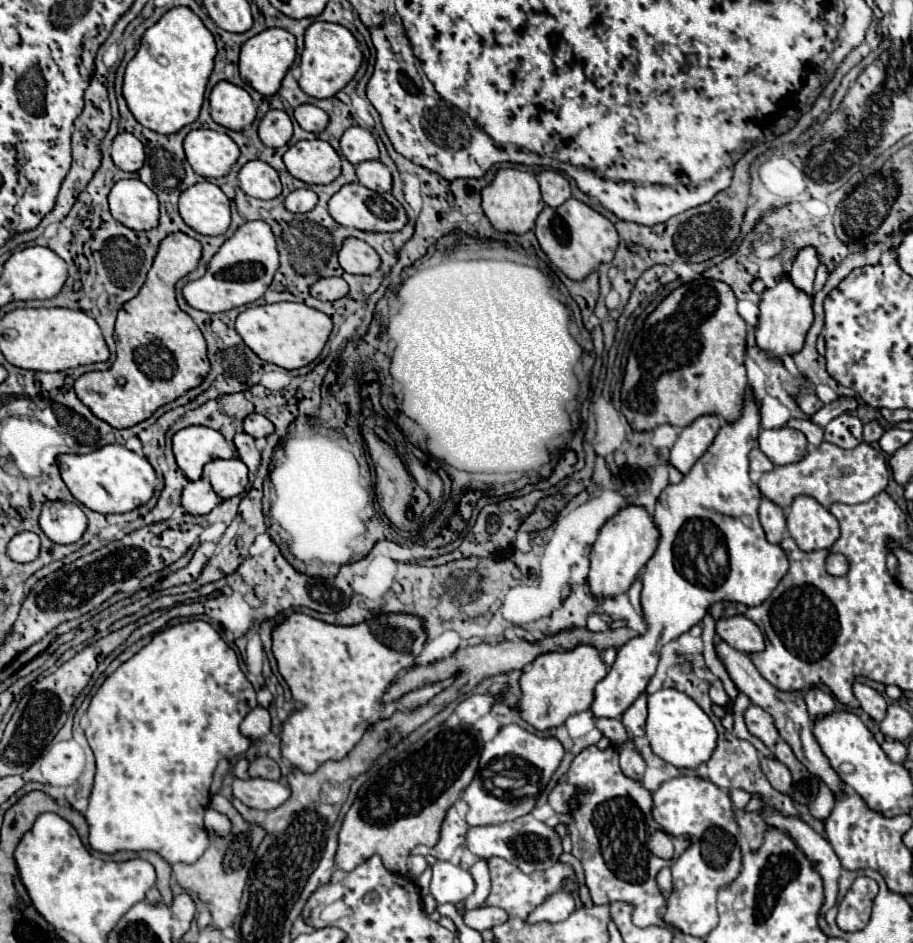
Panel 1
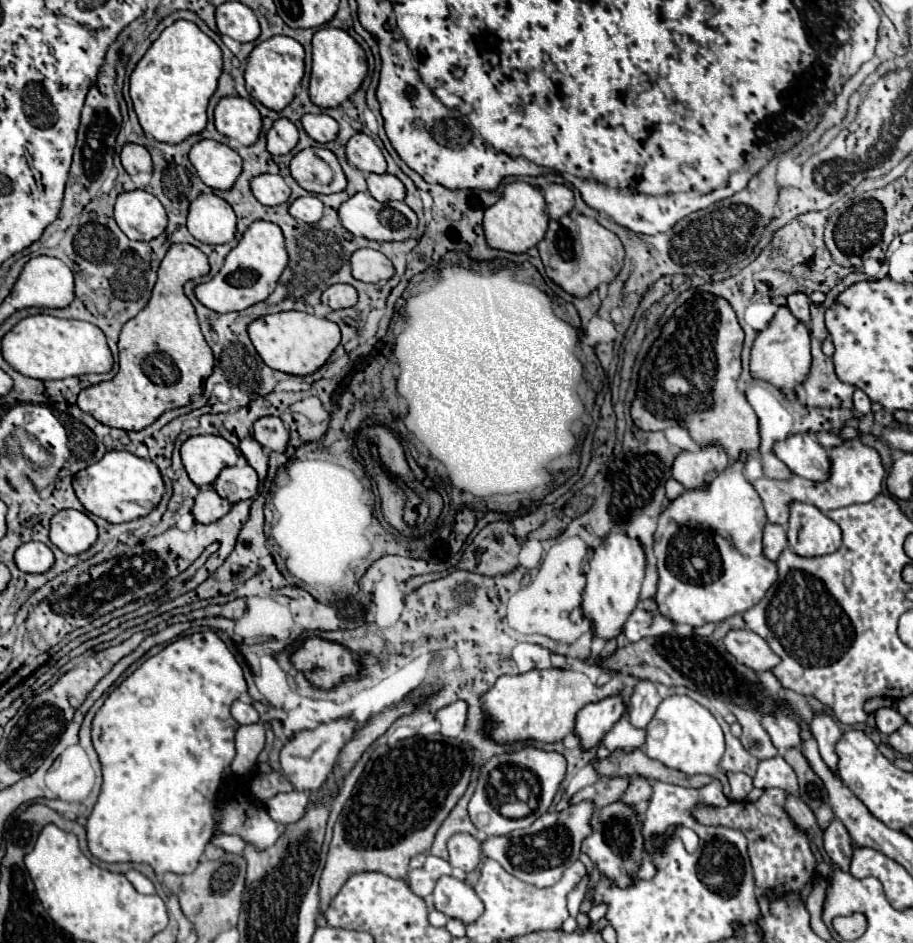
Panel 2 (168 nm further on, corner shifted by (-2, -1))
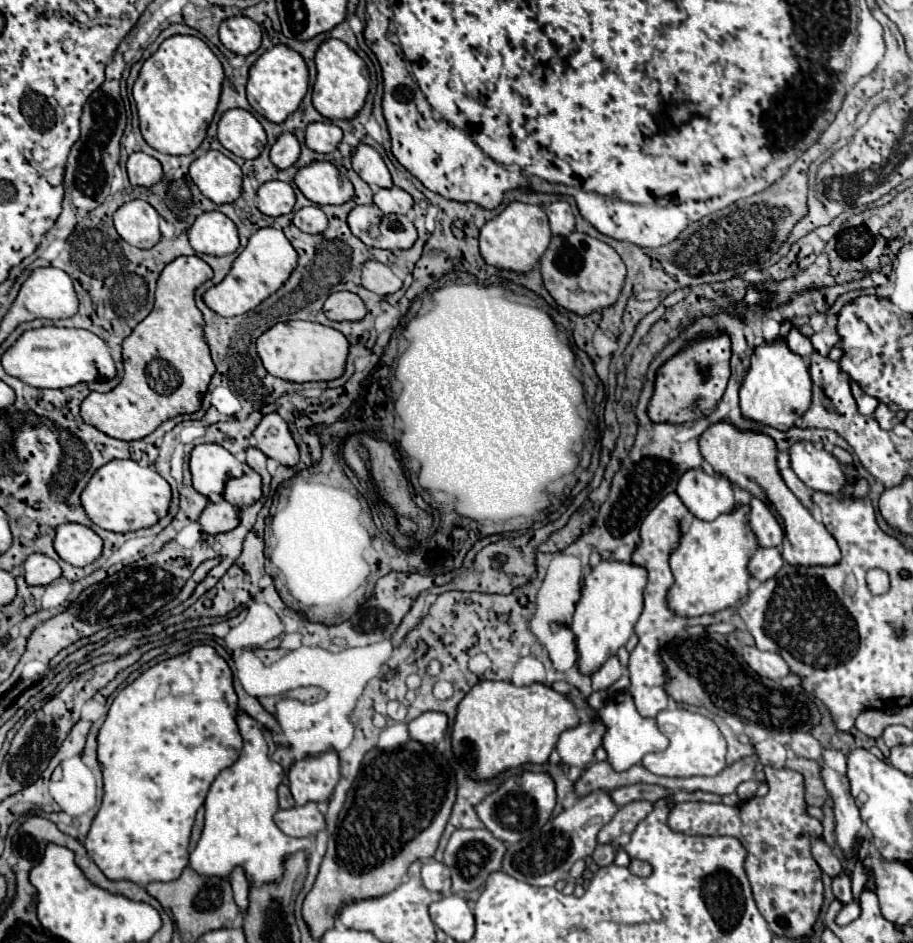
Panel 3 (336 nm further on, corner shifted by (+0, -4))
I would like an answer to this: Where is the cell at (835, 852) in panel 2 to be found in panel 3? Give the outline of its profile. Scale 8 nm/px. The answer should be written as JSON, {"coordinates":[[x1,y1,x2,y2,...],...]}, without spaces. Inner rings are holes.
{"coordinates":[[845,872,833,880,833,894,843,906,853,900,853,896,851,896,851,878]]}

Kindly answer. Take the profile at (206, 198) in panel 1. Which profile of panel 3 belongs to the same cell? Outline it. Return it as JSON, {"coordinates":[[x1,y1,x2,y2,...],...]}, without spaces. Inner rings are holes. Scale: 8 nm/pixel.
{"coordinates":[[205,212,191,226,189,242,197,254,227,256,239,248,237,226,221,212]]}

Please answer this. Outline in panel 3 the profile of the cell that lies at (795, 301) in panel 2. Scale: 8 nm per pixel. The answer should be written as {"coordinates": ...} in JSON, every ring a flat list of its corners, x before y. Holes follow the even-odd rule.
{"coordinates":[[791,328,789,336,787,336,787,346,789,346,789,350,795,350,795,354,799,354,801,358,807,358,811,354,811,340,807,336,803,336,797,328]]}

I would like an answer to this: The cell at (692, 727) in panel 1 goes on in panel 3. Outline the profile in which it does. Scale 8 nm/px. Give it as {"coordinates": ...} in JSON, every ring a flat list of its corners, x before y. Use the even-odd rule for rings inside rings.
{"coordinates":[[669,708,657,714,659,730,669,738,669,748,663,752,653,752,643,758,643,766,657,774,657,776,671,776,671,778,689,778,689,776,715,776,719,774,725,764,727,744,711,718,701,714,689,712,685,708]]}

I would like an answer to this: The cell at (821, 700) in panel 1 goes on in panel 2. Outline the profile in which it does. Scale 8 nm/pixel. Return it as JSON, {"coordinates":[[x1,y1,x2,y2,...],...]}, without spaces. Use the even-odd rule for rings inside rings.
{"coordinates":[[817,713,811,721,811,731,819,743,819,751,823,761,829,765,833,773,837,773,837,755,835,755,835,741,841,737,839,723,827,715,827,713]]}

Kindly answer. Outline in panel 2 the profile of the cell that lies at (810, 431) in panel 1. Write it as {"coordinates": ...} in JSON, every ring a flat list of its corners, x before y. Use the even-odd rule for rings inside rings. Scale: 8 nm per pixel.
{"coordinates":[[825,431,815,433,815,437,817,437,819,445,821,445,821,447,825,447,825,449,831,449,831,447,837,447,837,445,841,445,841,443,843,443,837,435,833,435,833,433,825,433]]}

